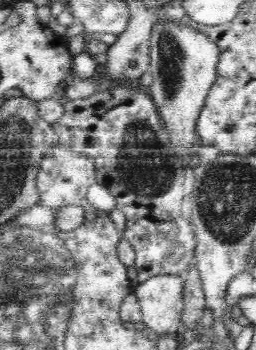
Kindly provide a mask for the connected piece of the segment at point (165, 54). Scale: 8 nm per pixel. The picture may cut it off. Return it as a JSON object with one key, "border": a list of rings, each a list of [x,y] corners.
{"border":[[[155,19],[150,34],[150,65],[147,73],[153,77],[149,93],[164,128],[171,138],[176,156],[187,168],[196,165],[196,120],[203,110],[206,96],[218,73],[221,51],[218,43],[202,31],[173,19]]]}

